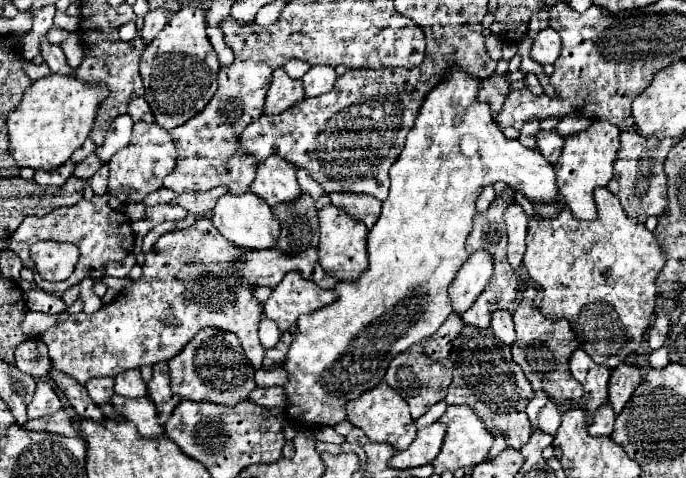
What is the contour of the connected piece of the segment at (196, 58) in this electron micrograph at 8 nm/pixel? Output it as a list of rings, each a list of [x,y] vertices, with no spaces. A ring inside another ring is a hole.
[[[188,4],[182,6],[170,16],[170,22],[158,34],[158,40],[146,46],[140,60],[140,74],[146,88],[144,98],[156,118],[156,124],[166,130],[172,130],[200,114],[218,88],[218,70],[218,56],[206,36],[204,10]]]

